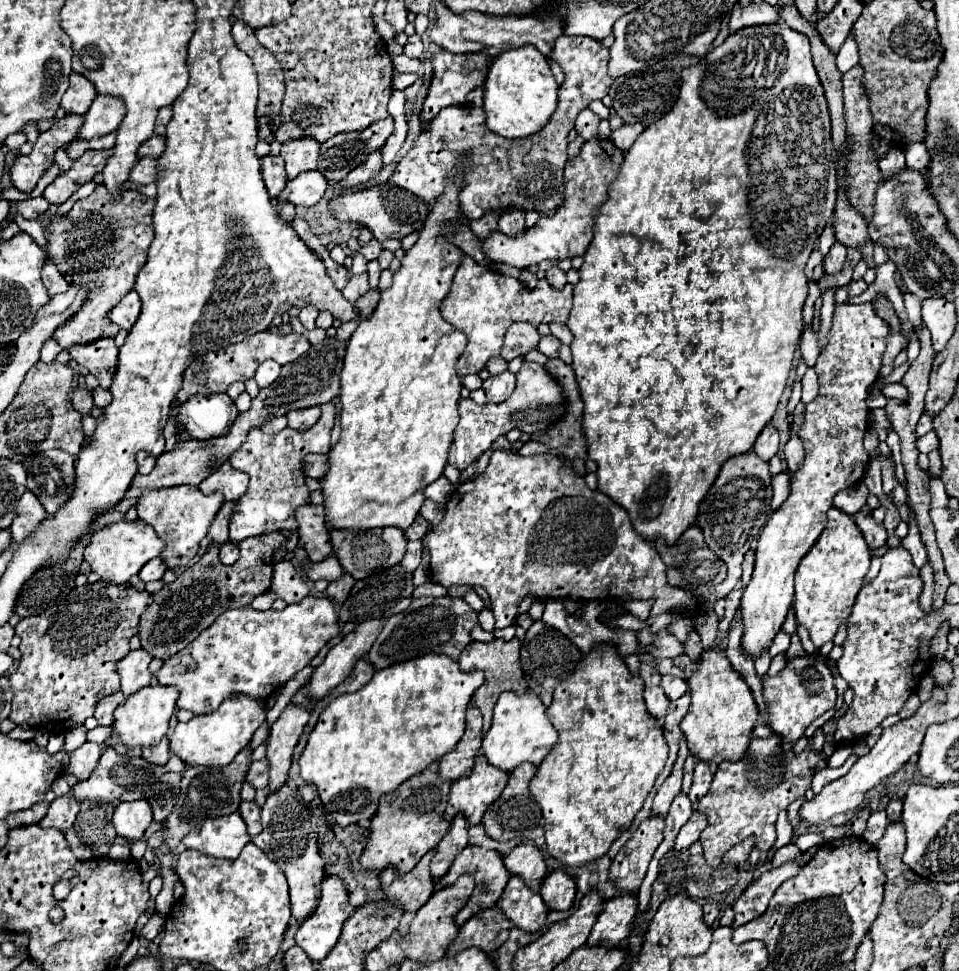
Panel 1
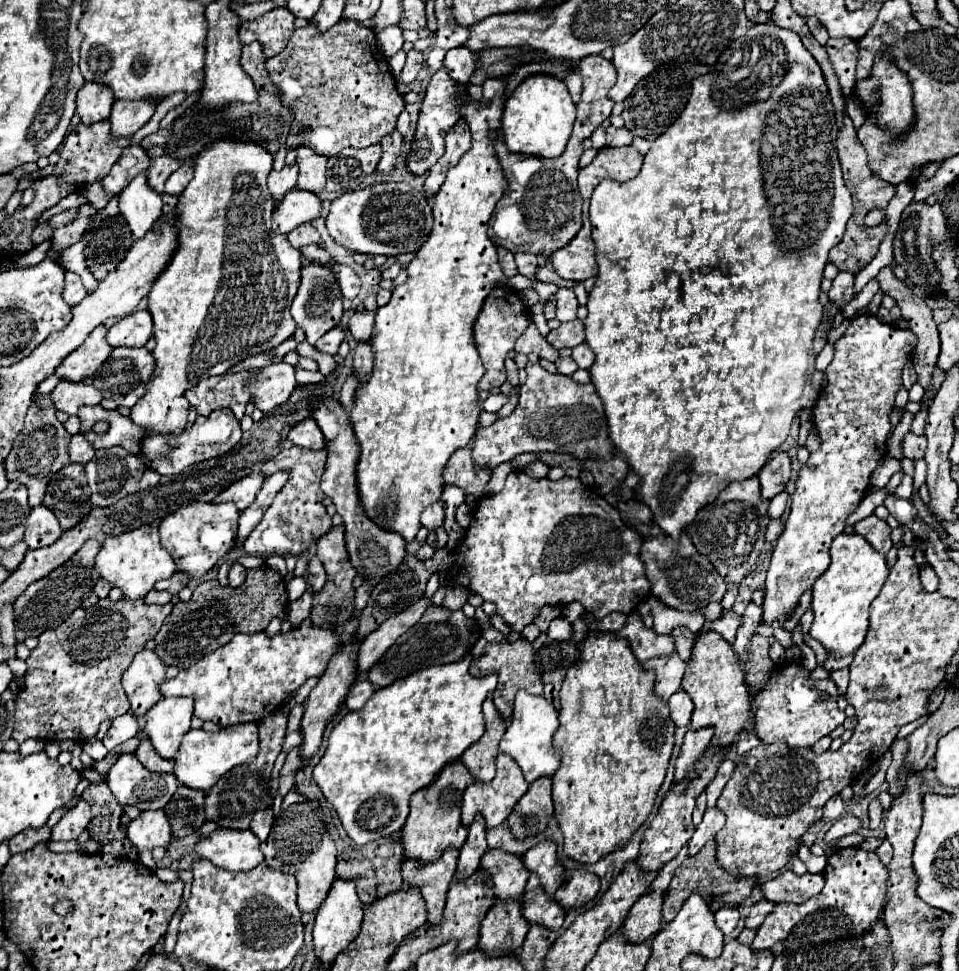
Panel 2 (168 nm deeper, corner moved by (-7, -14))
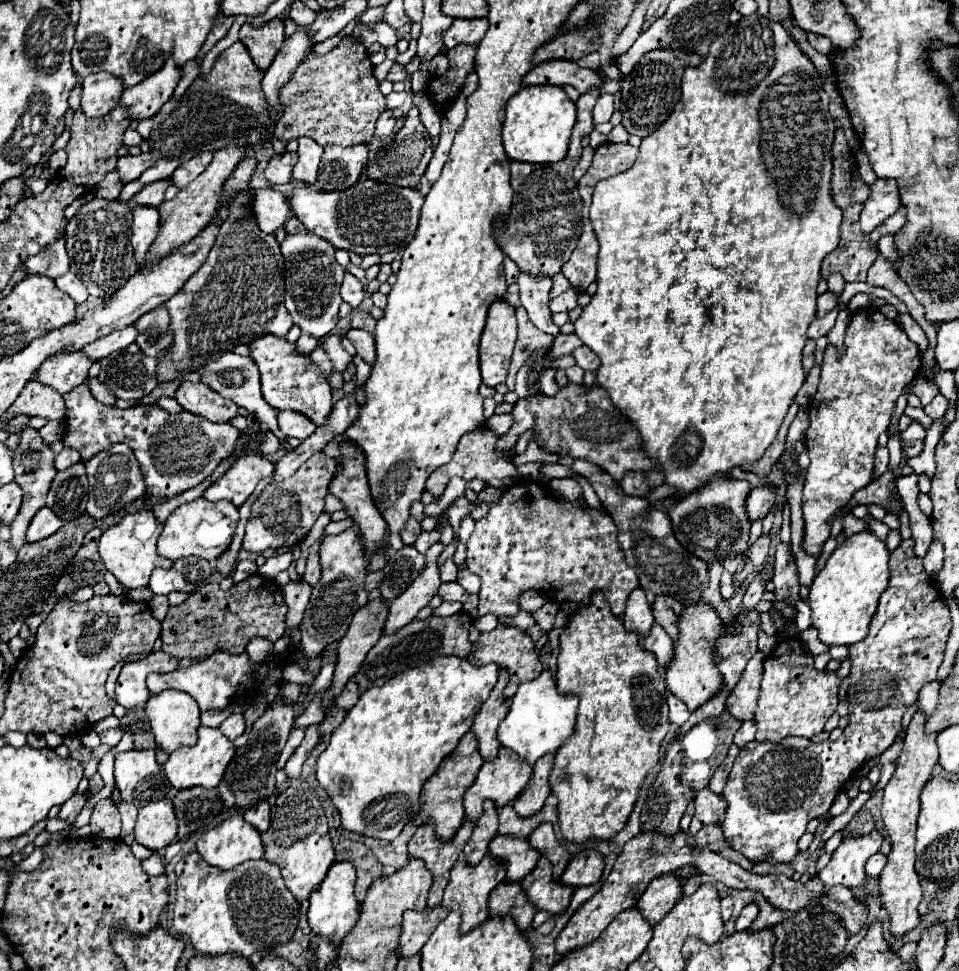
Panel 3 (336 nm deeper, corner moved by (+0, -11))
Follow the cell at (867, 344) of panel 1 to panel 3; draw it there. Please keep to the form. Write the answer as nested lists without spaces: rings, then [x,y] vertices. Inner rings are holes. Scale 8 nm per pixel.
[[[862,309],[852,315],[846,337],[844,337],[844,353],[838,353],[836,347],[828,345],[822,361],[822,377],[816,395],[808,405],[810,427],[806,431],[806,449],[810,455],[810,467],[804,481],[804,551],[812,557],[822,555],[824,541],[830,537],[830,521],[834,515],[852,499],[852,495],[866,487],[874,477],[874,453],[878,447],[878,437],[890,425],[892,411],[896,407],[898,395],[904,387],[920,373],[922,359],[920,349],[912,343],[906,333],[890,319],[886,319],[880,311]]]

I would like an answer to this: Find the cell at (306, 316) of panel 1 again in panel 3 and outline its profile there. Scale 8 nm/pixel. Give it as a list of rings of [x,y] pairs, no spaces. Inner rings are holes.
[[[312,233],[288,235],[280,247],[286,259],[286,309],[302,333],[322,339],[336,327],[338,307],[342,303],[340,285],[344,273],[342,265],[334,257],[334,247]]]

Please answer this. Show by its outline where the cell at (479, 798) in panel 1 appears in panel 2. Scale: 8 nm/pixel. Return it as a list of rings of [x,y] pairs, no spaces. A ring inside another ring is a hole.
[[[499,754],[497,756],[497,776],[491,780],[491,782],[473,782],[467,790],[465,790],[465,796],[463,796],[463,806],[461,806],[461,822],[463,826],[469,826],[475,818],[477,812],[481,812],[485,816],[485,822],[487,822],[487,828],[495,828],[499,826],[501,822],[507,820],[507,816],[511,814],[511,810],[515,808],[515,804],[519,802],[519,798],[527,792],[529,784],[525,782],[523,774],[521,774],[521,768],[517,766],[517,762],[513,762],[513,758],[505,756],[505,754]]]

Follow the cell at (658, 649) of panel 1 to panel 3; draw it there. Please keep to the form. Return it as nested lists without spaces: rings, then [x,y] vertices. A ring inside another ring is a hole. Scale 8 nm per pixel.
[[[640,587],[628,597],[626,613],[624,613],[622,619],[624,619],[626,631],[638,633],[640,639],[644,639],[650,633],[650,627],[654,623],[654,617],[652,617],[652,609],[648,607],[646,595],[644,595],[644,591]]]

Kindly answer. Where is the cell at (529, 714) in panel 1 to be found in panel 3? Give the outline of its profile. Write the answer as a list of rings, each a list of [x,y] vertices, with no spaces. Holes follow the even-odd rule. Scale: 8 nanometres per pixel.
[[[544,669],[540,677],[520,683],[516,695],[512,697],[510,711],[498,727],[498,741],[518,753],[526,763],[534,765],[542,755],[556,753],[558,747],[572,735],[576,723],[578,699],[570,695],[560,695],[552,675]]]

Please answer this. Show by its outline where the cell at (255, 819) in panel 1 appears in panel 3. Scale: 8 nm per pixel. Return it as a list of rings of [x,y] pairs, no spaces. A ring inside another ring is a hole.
[[[264,801],[264,803],[248,809],[248,811],[244,813],[244,819],[246,819],[250,825],[258,827],[260,833],[264,833],[264,831],[268,829],[268,825],[270,825],[270,805]]]

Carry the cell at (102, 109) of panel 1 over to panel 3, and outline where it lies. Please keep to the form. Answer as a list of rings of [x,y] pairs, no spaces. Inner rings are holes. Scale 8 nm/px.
[[[172,59],[166,61],[162,71],[150,75],[142,83],[124,89],[120,105],[126,107],[132,121],[142,121],[160,111],[160,107],[172,97],[174,87],[180,81],[180,69]]]

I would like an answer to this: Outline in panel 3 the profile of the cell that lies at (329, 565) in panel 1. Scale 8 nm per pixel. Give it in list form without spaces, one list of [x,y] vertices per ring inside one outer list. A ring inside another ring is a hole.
[[[310,553],[308,561],[306,561],[306,571],[302,575],[302,579],[310,585],[316,585],[320,579],[320,563],[318,563],[318,553]]]

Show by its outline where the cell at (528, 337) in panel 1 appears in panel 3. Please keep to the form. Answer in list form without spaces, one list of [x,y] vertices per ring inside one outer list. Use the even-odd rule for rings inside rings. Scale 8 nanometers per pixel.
[[[524,307],[516,309],[516,317],[518,317],[518,341],[514,345],[514,353],[512,353],[509,372],[505,381],[509,391],[514,391],[516,375],[523,366],[524,361],[526,361],[526,357],[532,351],[538,351],[542,347],[552,345],[552,337],[538,331],[534,327],[534,323],[530,323]]]

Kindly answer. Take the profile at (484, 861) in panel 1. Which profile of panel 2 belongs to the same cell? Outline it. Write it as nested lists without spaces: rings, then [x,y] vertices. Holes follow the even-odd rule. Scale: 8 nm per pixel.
[[[491,848],[481,860],[481,868],[493,874],[493,888],[497,898],[521,898],[529,878],[529,870],[525,868],[521,856]]]

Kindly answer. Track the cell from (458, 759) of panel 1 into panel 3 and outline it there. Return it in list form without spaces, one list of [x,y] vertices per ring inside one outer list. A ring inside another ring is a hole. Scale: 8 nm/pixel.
[[[500,671],[498,681],[496,681],[490,697],[484,701],[484,705],[472,725],[472,733],[478,739],[478,751],[484,761],[494,759],[494,755],[498,755],[498,749],[500,749],[500,743],[496,739],[496,729],[508,713],[508,703],[502,697],[506,683],[508,683],[508,673]]]

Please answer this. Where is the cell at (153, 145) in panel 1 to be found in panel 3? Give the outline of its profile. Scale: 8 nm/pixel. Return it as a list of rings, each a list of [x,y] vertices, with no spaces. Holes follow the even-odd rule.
[[[158,179],[154,183],[148,183],[144,185],[132,199],[130,199],[130,205],[152,205],[152,207],[158,207],[162,201],[164,201],[164,191],[168,189],[170,181],[168,179]]]

